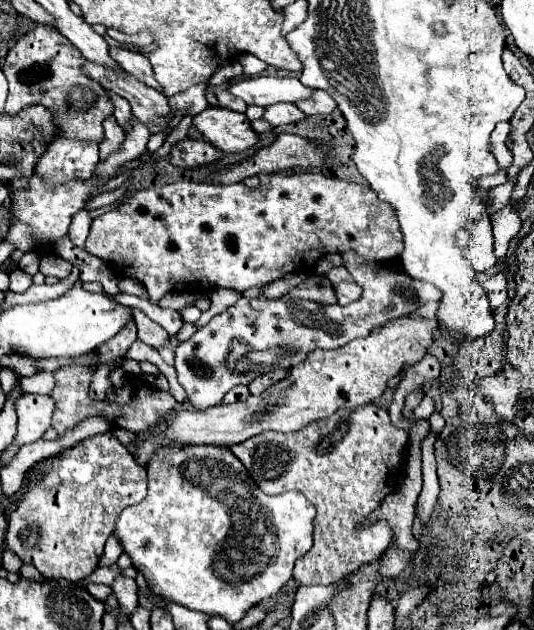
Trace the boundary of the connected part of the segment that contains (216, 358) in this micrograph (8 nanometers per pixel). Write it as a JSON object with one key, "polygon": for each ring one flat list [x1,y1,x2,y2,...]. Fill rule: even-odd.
{"polygon":[[347,250,341,254,341,258,345,262,345,268,351,272,351,276,363,286,363,294,355,304,325,306,325,304,317,304,317,302,309,300,255,298,249,302,247,298,239,298,235,306,213,316,213,320,207,326,199,328,189,340,179,344,179,348,175,350,177,380,185,388,187,400,191,402,191,406,199,408,199,410,215,406,237,384,247,386,251,380,255,380,263,372,271,372,277,368,287,370,287,368,291,368,291,364,299,364,299,360,303,360,303,356,311,350,317,350,317,348,331,350,331,348,345,346,355,338,367,336,367,332,371,332,379,324,387,324,389,320,409,316,409,314,417,312,423,304,441,300,441,296,443,296,441,290,435,288,433,284,427,284,423,280,415,280,415,278,407,276,407,272,403,272,399,268,397,260,395,260,395,268,381,268,381,262,371,262,367,258,361,258,357,252]]}

